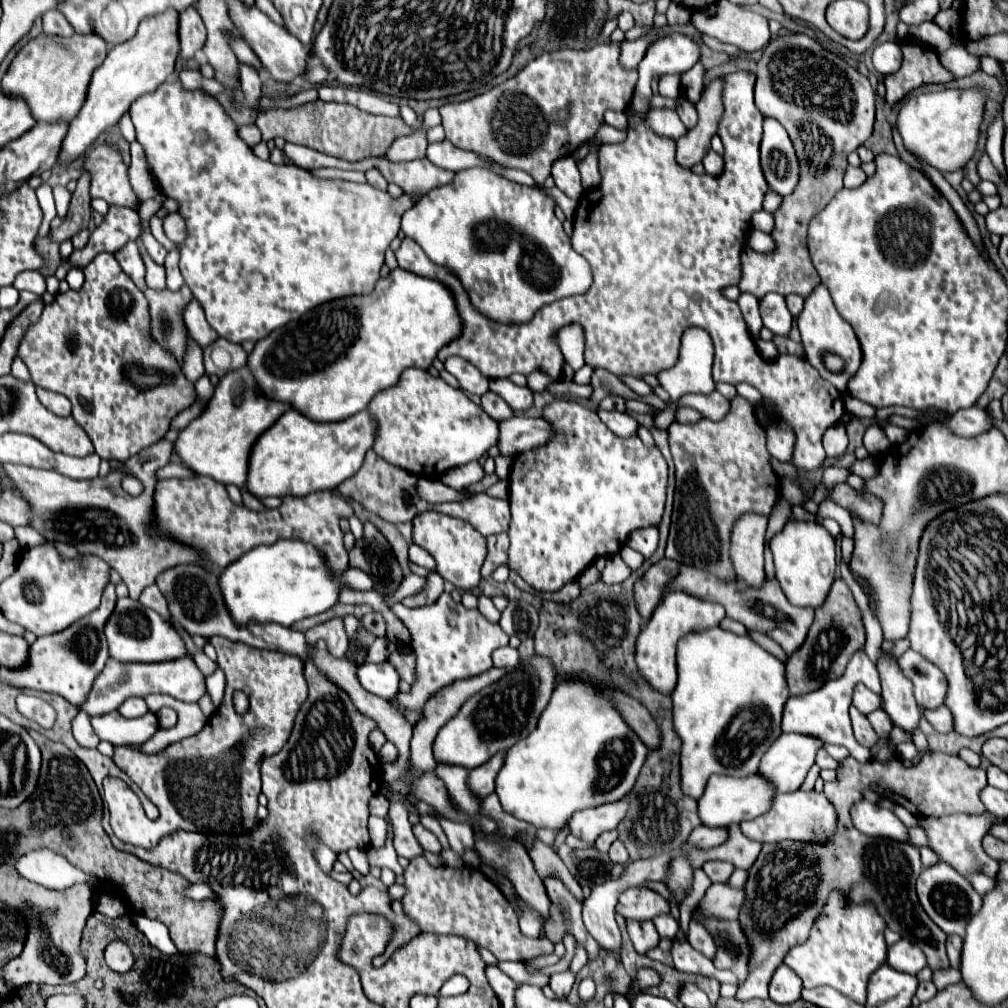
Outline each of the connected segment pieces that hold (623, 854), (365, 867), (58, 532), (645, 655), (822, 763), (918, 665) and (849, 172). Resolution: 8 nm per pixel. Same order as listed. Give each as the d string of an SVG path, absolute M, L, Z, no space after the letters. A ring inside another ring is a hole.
M614 840L608 854L612 856L612 860L616 860L616 862L620 862L620 864L626 864L626 862L628 862L628 852L626 852L622 840Z
M352 848L352 850L348 850L348 856L350 856L352 866L354 866L356 872L360 872L362 876L370 874L370 862L368 862L366 850L362 850L362 848Z
M160 440L126 460L120 470L110 470L108 476L92 480L72 480L56 470L36 470L18 464L2 464L2 468L12 484L12 492L18 494L32 512L28 526L40 532L48 542L66 542L80 554L96 554L106 560L110 568L120 572L122 582L126 582L130 590L130 598L138 600L140 592L154 584L162 570L178 564L198 564L202 558L200 548L178 544L172 538L152 532L156 472L170 462L172 448L172 442ZM126 474L140 478L144 484L144 492L140 496L134 498L122 490L120 482Z
M670 592L660 600L652 618L642 626L642 632L636 642L636 664L642 676L660 692L672 692L676 686L676 644L688 632L704 630L706 626L718 626L720 620L726 616L724 606L718 602L706 602L686 592Z
M820 750L820 756L816 756L816 764L824 770L824 768L830 768L830 770L838 770L840 762L834 760L826 750Z
M906 650L898 658L900 670L914 686L914 698L920 708L938 708L944 704L946 680L940 668L914 650Z
M848 166L846 168L846 176L844 176L844 188L858 188L866 182L866 174L862 168L854 168Z

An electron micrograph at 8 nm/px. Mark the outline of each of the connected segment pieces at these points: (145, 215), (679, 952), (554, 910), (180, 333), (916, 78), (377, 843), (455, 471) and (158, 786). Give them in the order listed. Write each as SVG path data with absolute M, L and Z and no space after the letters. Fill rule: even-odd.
M158 194L156 198L152 198L152 200L144 200L144 202L142 202L142 208L140 208L140 212L138 212L140 218L148 224L150 216L156 214L156 212L162 208L162 204L164 204L164 196L160 196L160 194Z
M674 940L674 944L672 944L672 958L674 958L676 970L680 970L680 972L702 974L702 976L716 978L720 982L736 982L736 978L730 972L720 972L718 968L714 968L712 960L706 958L704 954L700 954L700 952L696 952L688 942Z
M556 876L544 878L544 886L546 886L546 894L550 898L550 918L548 918L546 928L544 928L546 938L554 942L554 924L566 924L568 932L572 932L572 936L586 946L588 956L596 958L600 946L596 944L596 940L592 940L588 930L584 928L582 904L566 888L566 884Z
M180 288L178 292L158 292L144 290L146 300L150 304L150 336L176 356L176 362L184 364L184 354L188 346L188 330L184 326L184 308L192 300L190 288Z
M896 38L896 44L902 48L904 66L896 74L884 78L888 104L896 104L918 86L944 84L954 80L954 74L942 66L936 48L916 40L900 40L900 38Z
M370 816L368 832L370 832L370 844L374 848L382 848L384 846L384 840L386 840L386 818Z
M468 462L466 466L460 468L452 468L448 472L444 472L444 476L440 478L442 484L454 488L454 490L466 490L470 484L480 482L484 476L484 470L478 462Z
M212 636L210 644L218 652L218 666L226 672L226 694L216 714L210 716L204 730L156 754L146 754L136 746L114 746L112 760L116 762L116 766L120 766L130 776L130 780L144 792L144 796L160 812L157 820L150 820L152 828L158 830L158 834L162 834L160 839L174 830L192 830L192 832L202 832L202 834L252 832L252 828L260 824L260 818L256 814L258 794L260 794L260 762L266 756L278 754L284 748L292 732L296 714L308 696L308 684L304 678L304 662L298 656L272 652L272 650L258 650L244 642L232 642L222 636ZM236 690L242 690L248 696L250 708L246 714L238 714L234 710L232 700L234 700Z

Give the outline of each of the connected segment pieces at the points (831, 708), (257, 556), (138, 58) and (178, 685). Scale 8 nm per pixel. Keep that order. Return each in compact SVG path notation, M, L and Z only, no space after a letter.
M862 650L852 656L852 660L848 662L848 666L840 678L824 682L816 692L790 696L788 704L784 706L782 732L800 732L800 734L808 734L808 736L820 736L826 744L846 746L850 750L850 756L856 758L858 762L862 762L862 764L868 762L870 750L856 742L856 738L852 734L852 726L850 726L850 716L848 716L848 708L852 704L852 690L858 682L866 684L872 692L881 695L882 688L880 678L878 678L878 670L874 664L870 664L870 658Z
M278 540L272 546L260 546L238 558L220 574L220 588L236 624L276 622L292 626L298 620L330 610L344 588L372 590L372 580L358 568L348 568L344 574L334 574L324 560L324 554L302 540Z
M174 8L166 10L158 16L148 16L140 22L138 32L134 38L116 44L110 52L104 64L94 72L88 100L84 102L80 114L70 122L68 134L62 144L60 160L72 162L80 154L86 152L86 148L110 126L114 126L122 114L130 110L132 100L138 100L144 94L154 92L162 82L166 82L172 72L178 58L180 46L178 46L178 12Z
M190 656L170 662L156 662L156 664L136 664L136 662L124 664L114 658L108 658L104 670L98 674L98 678L92 684L88 698L80 704L80 710L84 710L88 716L102 716L118 710L122 702L132 696L146 698L148 694L168 694L182 702L198 702L206 694L204 674L198 670L198 666Z

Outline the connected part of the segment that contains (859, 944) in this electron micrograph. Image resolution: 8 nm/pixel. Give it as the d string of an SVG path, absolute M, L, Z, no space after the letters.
M836 892L832 900L828 900L824 908L824 916L812 928L812 936L804 942L804 946L792 948L784 958L784 964L790 966L804 982L804 988L816 986L832 986L850 1000L864 1004L866 1002L866 986L872 972L876 972L888 956L888 946L884 940L886 924L876 916L872 904L854 906Z

